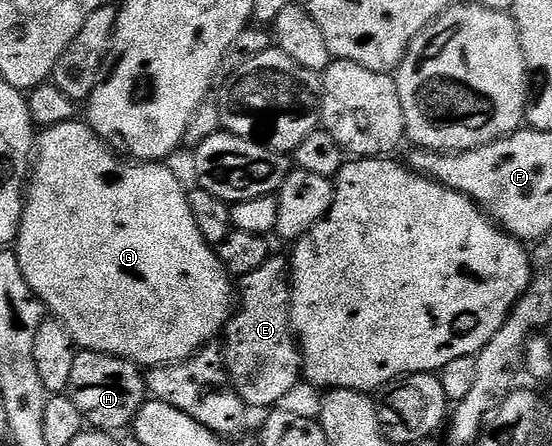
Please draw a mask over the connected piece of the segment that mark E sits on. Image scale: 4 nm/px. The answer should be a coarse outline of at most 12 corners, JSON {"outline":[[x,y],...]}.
{"outline":[[286,256],[237,281],[221,334],[231,386],[252,410],[300,384]]}

